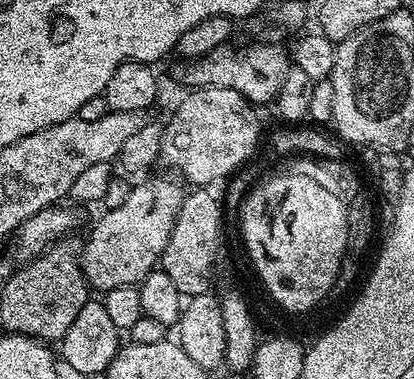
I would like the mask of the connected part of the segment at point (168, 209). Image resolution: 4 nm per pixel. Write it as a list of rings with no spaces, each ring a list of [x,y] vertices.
[[[145,176],[141,185],[136,183],[131,186],[126,203],[113,210],[101,212],[88,242],[83,242],[84,278],[93,290],[107,291],[114,287],[139,286],[144,276],[159,266],[160,256],[166,251],[166,243],[170,243],[170,231],[174,231],[174,223],[184,202],[186,189],[175,176],[152,176]]]

